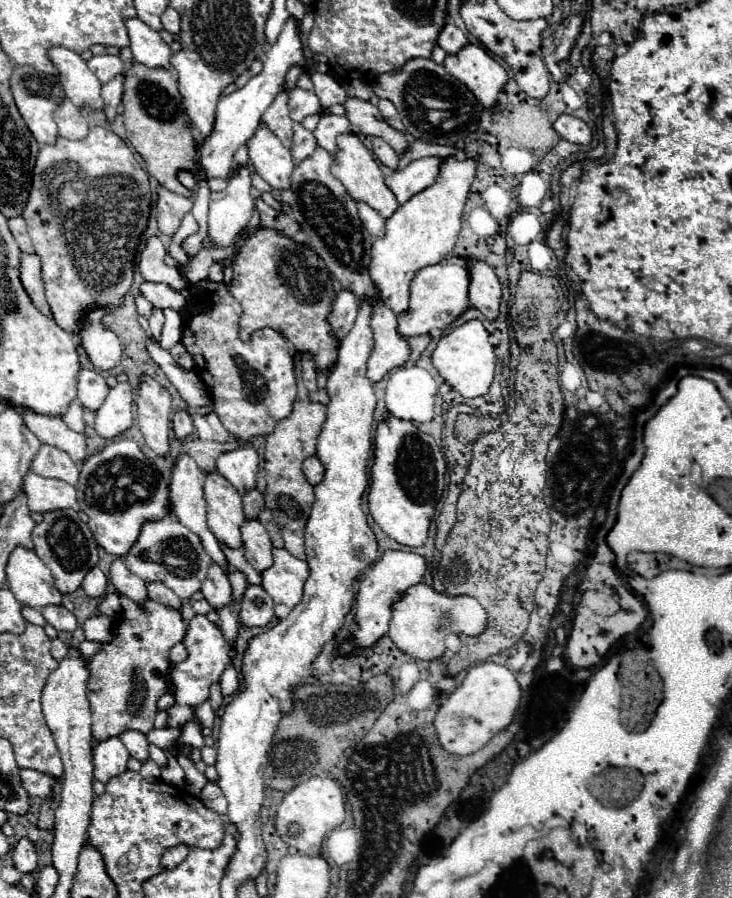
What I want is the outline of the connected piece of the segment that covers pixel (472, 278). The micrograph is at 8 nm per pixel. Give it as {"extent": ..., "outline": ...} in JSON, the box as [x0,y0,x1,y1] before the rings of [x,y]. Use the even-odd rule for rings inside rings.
{"extent":[465,256,501,320],"outline":[[[465,256],[469,270],[469,304],[483,312],[485,318],[493,320],[499,314],[501,302],[501,282],[493,268],[481,260]]]}

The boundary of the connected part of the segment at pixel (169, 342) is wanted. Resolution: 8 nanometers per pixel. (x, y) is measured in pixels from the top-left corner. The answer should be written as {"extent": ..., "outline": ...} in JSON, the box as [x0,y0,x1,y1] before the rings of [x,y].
{"extent":[159,316,183,348],"outline":[[[179,316],[179,320],[177,318],[169,318],[167,320],[167,324],[163,326],[163,332],[161,332],[161,340],[159,340],[159,344],[163,344],[163,348],[171,348],[173,344],[177,344],[179,340],[181,340],[181,328],[183,328],[183,322],[181,322],[181,316]]]}

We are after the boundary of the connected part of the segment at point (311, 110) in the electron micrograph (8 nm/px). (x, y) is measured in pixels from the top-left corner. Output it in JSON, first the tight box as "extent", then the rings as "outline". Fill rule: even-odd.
{"extent":[289,88,321,122],"outline":[[[301,88],[291,90],[291,98],[289,98],[291,120],[301,122],[303,118],[307,118],[311,114],[319,114],[319,112],[321,112],[321,104],[319,104],[319,98],[313,92],[301,90]]]}

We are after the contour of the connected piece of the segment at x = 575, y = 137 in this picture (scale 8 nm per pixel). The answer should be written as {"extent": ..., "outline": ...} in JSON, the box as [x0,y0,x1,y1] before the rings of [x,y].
{"extent":[553,114,591,144],"outline":[[[561,114],[555,120],[553,128],[567,142],[573,142],[573,144],[589,144],[591,142],[591,130],[589,130],[589,126],[583,120],[575,118],[575,116]]]}

